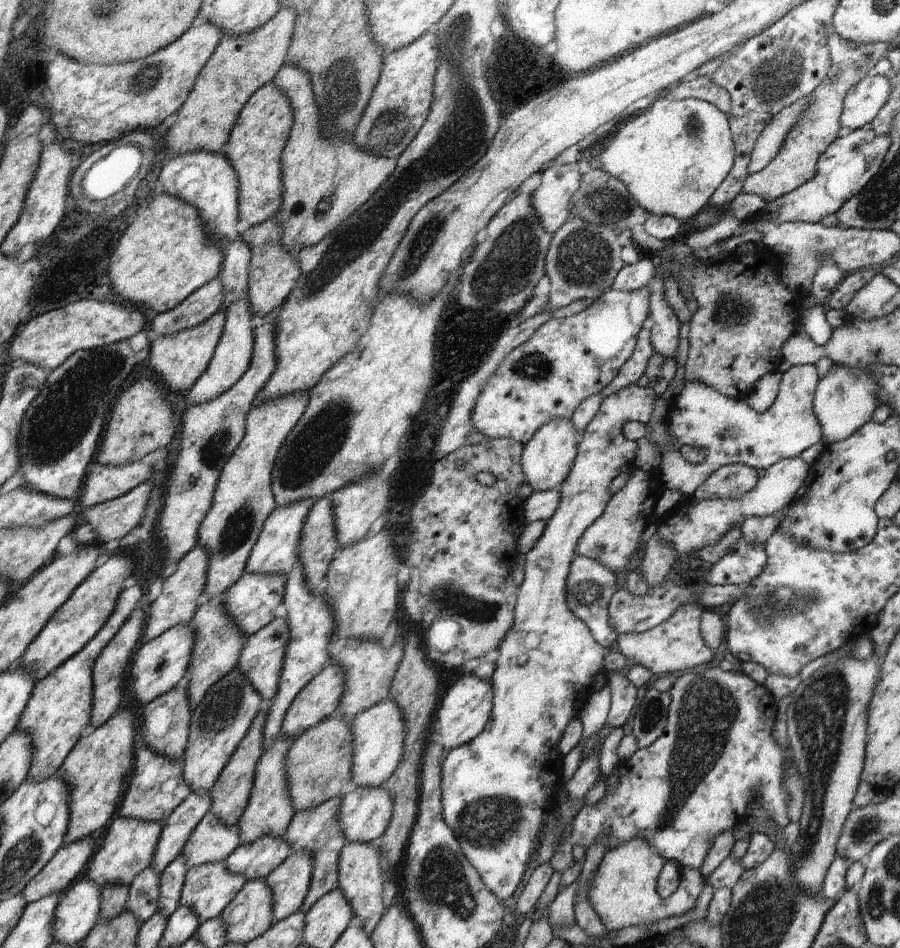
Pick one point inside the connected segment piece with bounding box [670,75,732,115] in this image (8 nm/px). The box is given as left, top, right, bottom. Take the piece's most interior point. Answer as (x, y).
(703, 87)

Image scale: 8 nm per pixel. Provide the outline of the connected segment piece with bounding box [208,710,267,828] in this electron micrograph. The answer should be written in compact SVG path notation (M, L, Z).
M264 710L258 711L252 726L250 726L250 730L246 733L246 737L242 739L242 742L230 757L228 764L222 769L220 776L218 776L214 786L210 790L210 810L208 812L216 816L228 828L237 826L237 822L248 804L250 790L252 790L254 782L255 766L263 753L261 740L266 716L267 713Z

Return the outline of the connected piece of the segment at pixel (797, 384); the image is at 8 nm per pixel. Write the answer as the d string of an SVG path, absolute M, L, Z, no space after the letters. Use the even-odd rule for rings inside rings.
M816 365L792 366L792 368L783 373L774 404L766 412L762 412L762 414L750 408L744 400L725 397L717 390L714 390L714 388L706 386L706 384L685 380L684 388L682 388L680 394L676 395L674 402L669 406L668 434L672 438L672 442L662 448L661 463L657 469L664 490L678 490L680 494L692 498L694 491L706 482L708 476L718 470L718 468L722 468L722 466L740 463L756 470L758 468L766 470L779 460L799 457L804 450L808 450L810 446L821 442L822 429L813 409L815 392L819 380ZM684 444L686 446L698 446L698 448L702 448L704 454L706 454L706 458L699 464L691 464L685 461L684 456L682 456L679 450L679 447Z

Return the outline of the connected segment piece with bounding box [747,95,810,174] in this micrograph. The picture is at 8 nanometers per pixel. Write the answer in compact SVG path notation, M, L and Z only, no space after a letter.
M810 95L804 96L794 104L783 108L765 125L764 130L755 142L751 161L747 166L749 174L764 170L770 164L770 161L774 160L774 157L782 148L788 132L800 120L800 114L806 110L806 104L810 104Z

